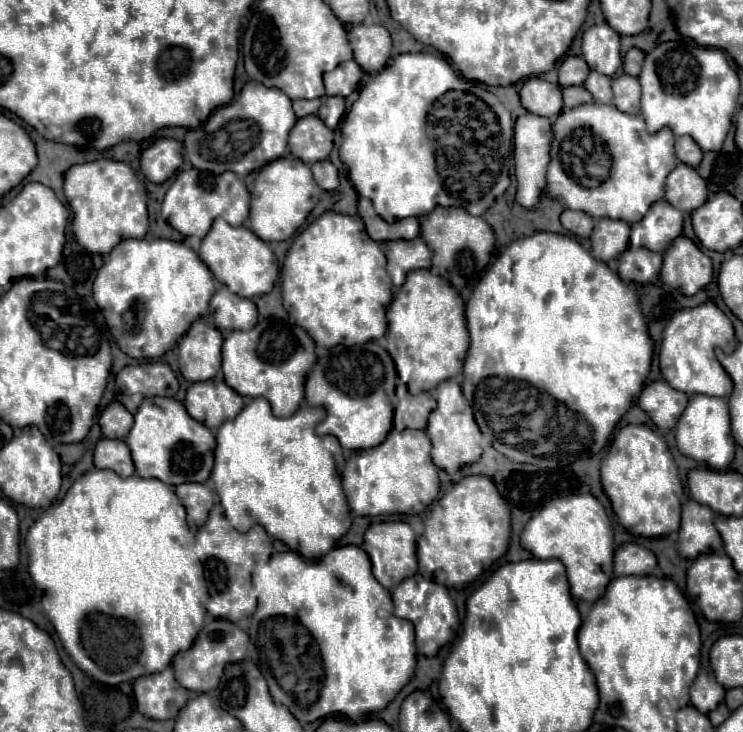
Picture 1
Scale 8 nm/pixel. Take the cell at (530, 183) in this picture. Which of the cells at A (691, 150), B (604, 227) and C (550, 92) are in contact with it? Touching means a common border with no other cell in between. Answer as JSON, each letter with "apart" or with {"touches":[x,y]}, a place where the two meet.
{"A":"apart","B":"apart","C":{"touches":[539,115]}}

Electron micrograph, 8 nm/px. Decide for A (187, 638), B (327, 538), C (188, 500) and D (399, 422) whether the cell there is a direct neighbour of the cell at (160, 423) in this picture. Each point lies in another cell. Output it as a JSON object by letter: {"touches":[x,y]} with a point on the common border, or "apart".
{"A":{"touches":[154,477]},"B":{"touches":[213,456]},"C":{"touches":[190,482]},"D":"apart"}

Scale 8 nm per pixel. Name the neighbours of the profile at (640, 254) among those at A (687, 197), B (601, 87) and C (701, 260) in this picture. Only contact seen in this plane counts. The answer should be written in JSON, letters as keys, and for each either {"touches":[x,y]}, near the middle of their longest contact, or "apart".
{"A":"apart","B":"apart","C":{"touches":[661,265]}}

